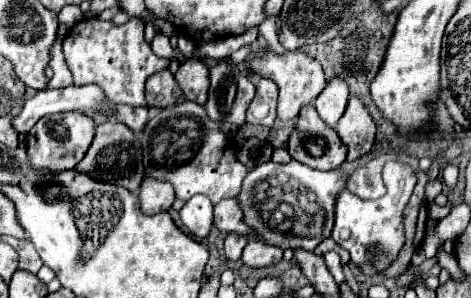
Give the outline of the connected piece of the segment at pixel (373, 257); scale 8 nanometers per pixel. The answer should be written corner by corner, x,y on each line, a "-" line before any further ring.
397,161
385,163
387,193
375,201
363,201
351,191
343,189
335,199
335,227
331,237
351,253
351,261
361,267
365,275
377,275
389,265
403,245
401,215
417,182
417,172

